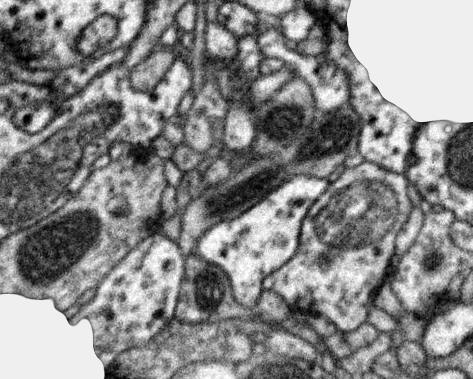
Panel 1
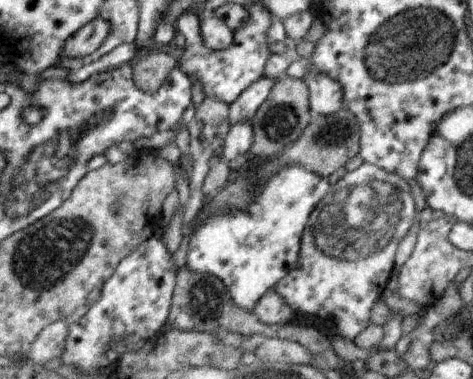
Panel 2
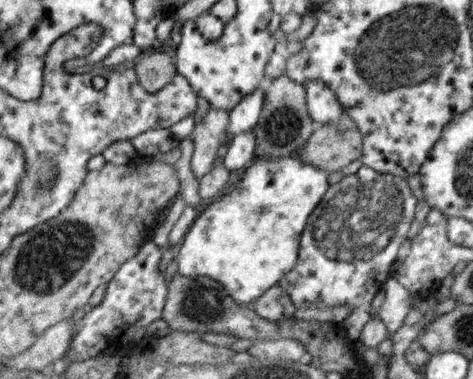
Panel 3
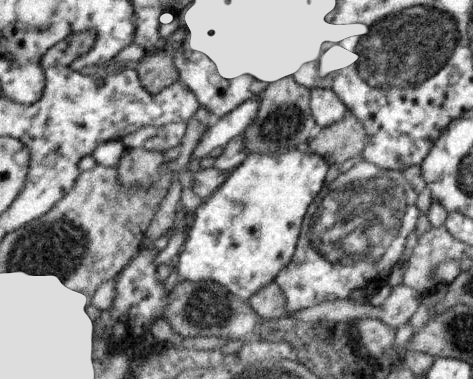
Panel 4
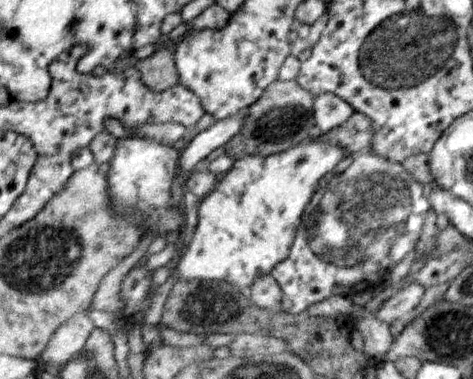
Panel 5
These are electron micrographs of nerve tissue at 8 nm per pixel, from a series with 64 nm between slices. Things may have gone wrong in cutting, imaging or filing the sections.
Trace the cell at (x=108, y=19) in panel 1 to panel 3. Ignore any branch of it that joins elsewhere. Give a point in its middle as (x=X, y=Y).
(x=75, y=121)

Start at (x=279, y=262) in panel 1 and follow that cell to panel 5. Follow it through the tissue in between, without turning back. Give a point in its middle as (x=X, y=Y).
(x=243, y=230)

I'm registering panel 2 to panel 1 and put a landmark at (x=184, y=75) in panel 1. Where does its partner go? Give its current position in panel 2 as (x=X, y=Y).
(x=184, y=76)

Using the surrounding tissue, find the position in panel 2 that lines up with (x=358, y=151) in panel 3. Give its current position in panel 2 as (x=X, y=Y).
(x=357, y=147)

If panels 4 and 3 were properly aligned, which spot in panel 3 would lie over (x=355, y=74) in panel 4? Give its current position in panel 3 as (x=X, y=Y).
(x=353, y=74)

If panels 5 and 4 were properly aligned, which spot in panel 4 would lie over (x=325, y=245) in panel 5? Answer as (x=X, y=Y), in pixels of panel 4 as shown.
(x=326, y=245)

